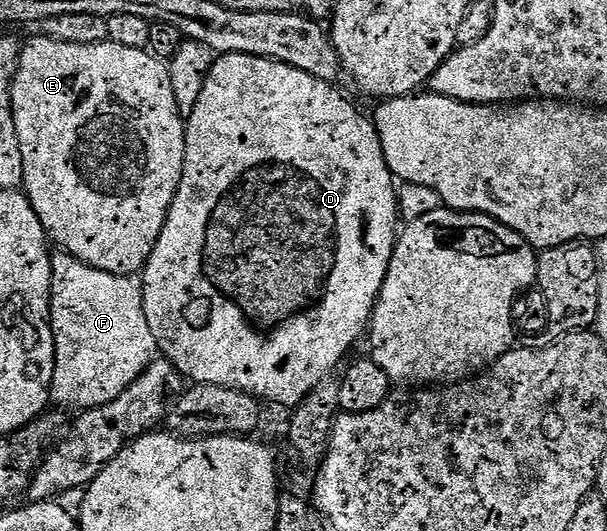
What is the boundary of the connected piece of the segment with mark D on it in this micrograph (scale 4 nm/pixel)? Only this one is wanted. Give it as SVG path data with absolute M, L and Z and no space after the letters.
M220 54L215 64L210 68L206 76L206 84L202 88L202 96L198 96L198 104L194 104L191 114L186 118L186 156L184 157L184 171L182 180L178 184L178 192L172 201L172 207L168 213L166 224L154 244L154 252L148 257L148 263L144 265L142 271L142 285L144 287L144 311L146 320L150 324L150 332L154 332L156 349L169 362L174 363L176 369L184 375L185 379L191 380L196 384L205 386L229 386L232 390L241 390L252 395L257 400L263 400L265 403L277 402L280 406L295 408L299 406L300 401L309 394L311 390L316 389L325 381L324 378L344 357L348 354L348 349L360 338L360 333L365 333L366 327L372 320L372 309L376 307L378 296L382 292L382 284L386 280L386 272L390 268L392 253L396 247L398 237L398 213L397 213L397 183L394 181L394 175L391 168L386 164L380 137L376 131L373 119L371 117L363 118L342 95L336 91L337 87L331 82L323 82L298 68L294 68L285 62L275 62L273 58L259 58L253 54Z

